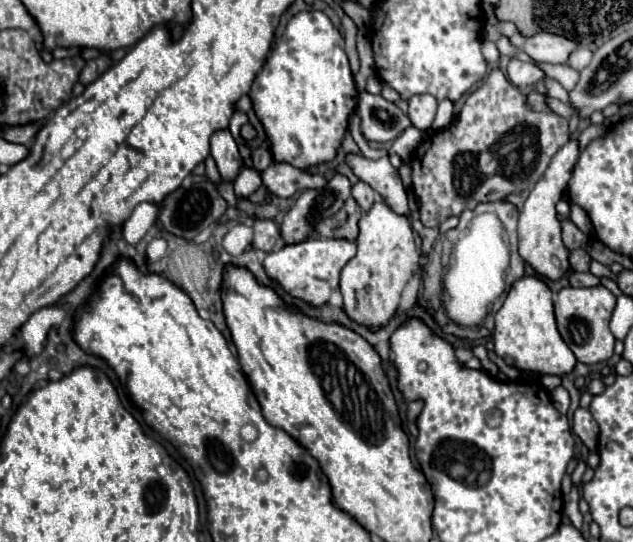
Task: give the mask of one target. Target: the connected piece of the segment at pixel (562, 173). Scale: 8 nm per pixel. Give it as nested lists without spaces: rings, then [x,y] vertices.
[[[567,141],[557,155],[553,157],[549,169],[545,171],[543,179],[535,185],[535,189],[531,191],[529,199],[525,201],[525,207],[519,215],[519,255],[523,257],[523,261],[527,265],[533,267],[533,271],[539,277],[545,277],[549,281],[559,281],[561,277],[567,275],[569,271],[569,259],[567,259],[567,249],[561,241],[561,223],[557,219],[557,211],[555,211],[555,203],[561,199],[561,191],[567,187],[567,181],[571,177],[571,171],[575,167],[579,159],[579,149],[577,149],[577,141]]]

